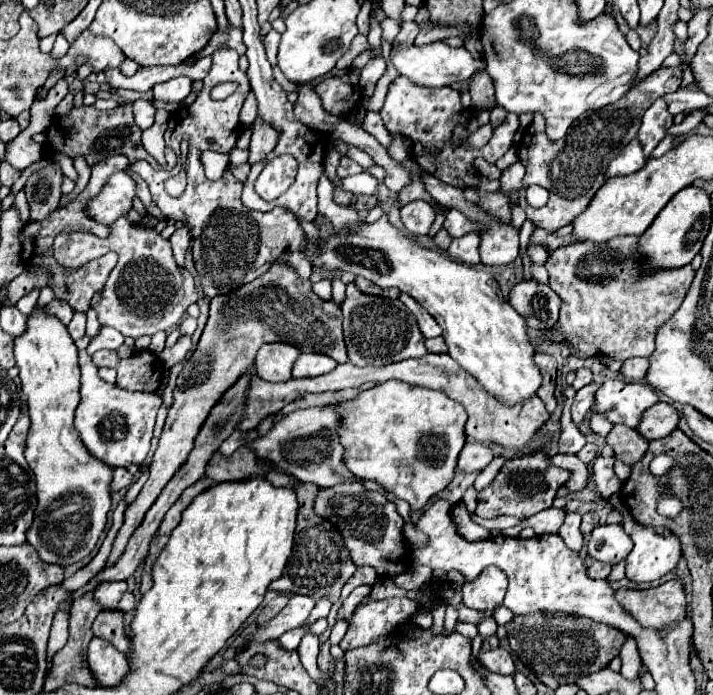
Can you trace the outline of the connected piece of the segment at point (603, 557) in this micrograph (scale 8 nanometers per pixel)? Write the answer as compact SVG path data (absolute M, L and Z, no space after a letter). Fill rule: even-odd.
M621 525L595 527L587 543L587 555L609 565L617 565L619 561L623 561L631 553L631 549L633 541Z

